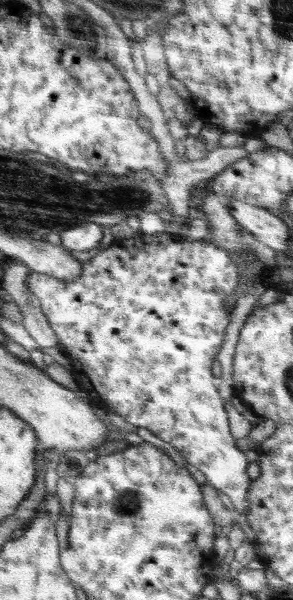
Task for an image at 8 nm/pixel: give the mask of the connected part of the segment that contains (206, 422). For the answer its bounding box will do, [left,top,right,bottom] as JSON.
[27,233,252,514]

